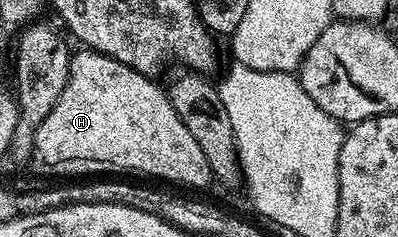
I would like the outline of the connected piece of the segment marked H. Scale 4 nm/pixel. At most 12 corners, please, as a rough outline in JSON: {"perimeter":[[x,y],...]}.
{"perimeter":[[95,49],[34,132],[99,161],[198,191],[204,151],[157,80]]}

